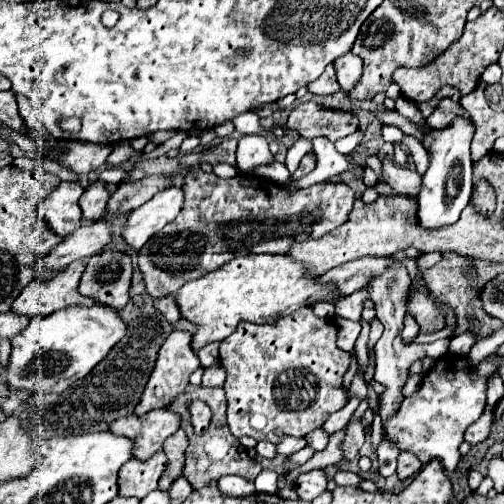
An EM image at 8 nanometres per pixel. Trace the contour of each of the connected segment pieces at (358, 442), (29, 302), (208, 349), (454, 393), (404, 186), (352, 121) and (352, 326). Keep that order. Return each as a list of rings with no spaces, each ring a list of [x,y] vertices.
[[[355,420],[355,426],[347,426],[347,434],[345,434],[345,444],[343,444],[343,452],[345,452],[345,460],[353,460],[359,452],[359,448],[365,442],[365,424],[361,420]]]
[[[73,262],[69,264],[67,270],[63,270],[49,282],[33,280],[15,298],[11,310],[17,314],[25,314],[29,318],[41,318],[71,304],[91,306],[93,300],[79,294],[79,280],[83,270],[85,270],[85,262]]]
[[[219,342],[207,344],[205,348],[201,348],[197,352],[197,356],[201,360],[201,366],[213,366],[213,364],[217,364],[217,360],[219,360]]]
[[[445,356],[439,360],[441,366],[433,366],[425,374],[421,388],[401,402],[399,412],[383,428],[387,436],[397,442],[399,450],[413,452],[423,464],[437,458],[445,472],[453,472],[461,458],[459,444],[463,442],[467,426],[471,426],[483,414],[487,376],[475,376],[463,356]]]
[[[381,160],[381,162],[383,162],[383,178],[397,194],[405,198],[417,196],[417,192],[421,190],[421,174],[417,170],[411,170],[407,166],[397,166],[391,160]]]
[[[299,102],[293,106],[287,128],[295,128],[305,138],[325,136],[331,142],[357,132],[359,122],[351,112],[321,106],[317,102]]]
[[[335,316],[333,322],[337,324],[339,328],[339,336],[337,336],[337,346],[341,350],[347,350],[347,352],[353,352],[353,344],[361,332],[361,324],[359,322],[353,322],[353,320],[347,320],[347,318],[341,318],[341,316]]]

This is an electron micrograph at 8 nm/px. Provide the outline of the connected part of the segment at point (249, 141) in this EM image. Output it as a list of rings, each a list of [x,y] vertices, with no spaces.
[[[241,136],[237,148],[237,166],[241,172],[251,172],[259,164],[273,160],[265,136]]]

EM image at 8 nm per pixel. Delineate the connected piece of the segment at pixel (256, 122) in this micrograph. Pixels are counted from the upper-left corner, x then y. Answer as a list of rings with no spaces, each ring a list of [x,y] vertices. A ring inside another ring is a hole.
[[[245,112],[237,116],[233,124],[239,134],[265,134],[265,128],[261,126],[261,118],[255,112]]]

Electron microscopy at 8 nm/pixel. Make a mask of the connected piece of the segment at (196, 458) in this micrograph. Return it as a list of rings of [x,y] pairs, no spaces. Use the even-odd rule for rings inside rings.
[[[197,386],[191,392],[183,392],[179,394],[169,406],[169,410],[181,414],[181,418],[185,418],[185,432],[189,436],[189,448],[187,448],[187,462],[185,462],[185,478],[193,484],[195,490],[203,488],[205,484],[217,482],[221,476],[227,474],[237,474],[243,476],[249,482],[255,482],[257,474],[261,472],[261,464],[257,460],[253,460],[249,456],[249,452],[239,444],[239,438],[235,438],[229,428],[227,428],[227,420],[225,420],[225,392],[223,388],[205,388],[205,386]],[[193,400],[203,400],[209,408],[211,408],[211,424],[203,434],[195,434],[193,424],[191,424],[191,414],[189,414],[189,404]]]

